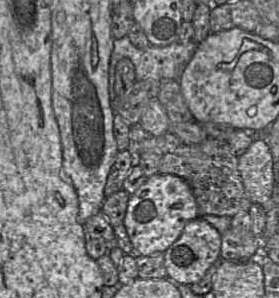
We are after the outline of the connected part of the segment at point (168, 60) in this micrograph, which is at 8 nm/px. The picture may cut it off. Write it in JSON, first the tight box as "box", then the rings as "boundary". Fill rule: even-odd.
{"box":[108,35,197,102],"boundary":[[[128,35],[115,39],[109,62],[108,92],[111,102],[116,98],[114,91],[116,65],[122,58],[129,58],[133,62],[136,81],[146,78],[178,81],[197,45],[193,41],[187,43],[177,41],[167,46],[150,45],[138,48],[132,44]]]}

